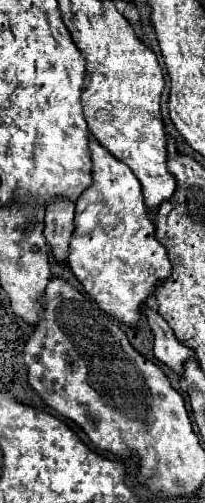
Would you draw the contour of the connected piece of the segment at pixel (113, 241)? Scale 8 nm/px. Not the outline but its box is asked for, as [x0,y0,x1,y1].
[68,138,172,328]

